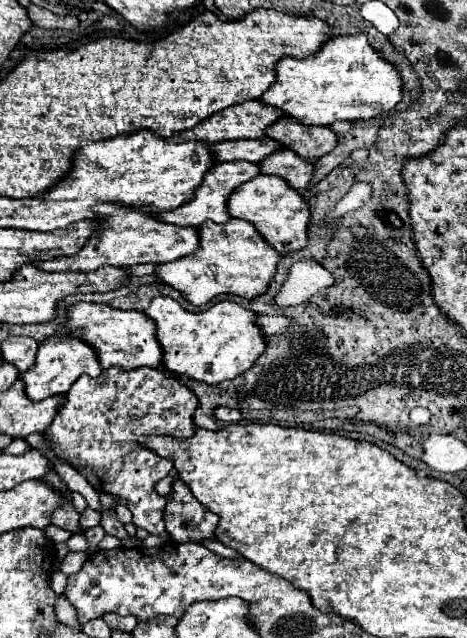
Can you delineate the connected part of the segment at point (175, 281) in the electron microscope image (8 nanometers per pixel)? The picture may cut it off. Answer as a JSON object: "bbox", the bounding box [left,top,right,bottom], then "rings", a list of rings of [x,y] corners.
{"bbox":[157,218,283,306],"rings":[[[231,218],[225,224],[201,224],[199,226],[199,252],[171,264],[157,266],[161,282],[177,288],[183,296],[195,304],[205,306],[219,294],[237,294],[241,298],[255,298],[269,290],[269,282],[275,276],[277,264],[283,258],[259,232],[257,228],[239,218]]]}

